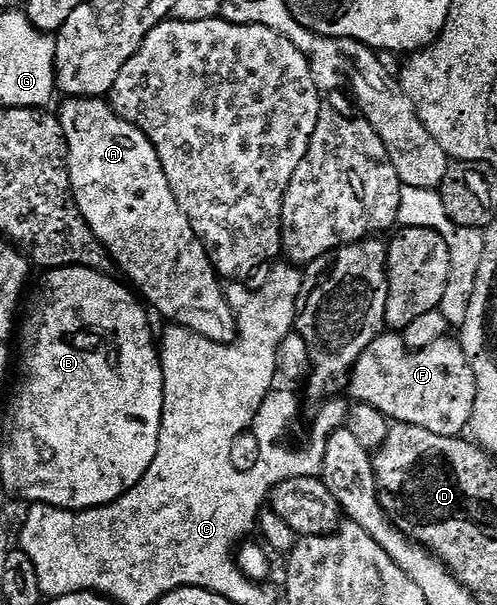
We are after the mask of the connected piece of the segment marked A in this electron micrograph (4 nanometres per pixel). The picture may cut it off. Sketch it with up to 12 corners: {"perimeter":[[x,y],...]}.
{"perimeter":[[69,97],[70,191],[144,302],[216,343],[237,322],[150,139]]}

